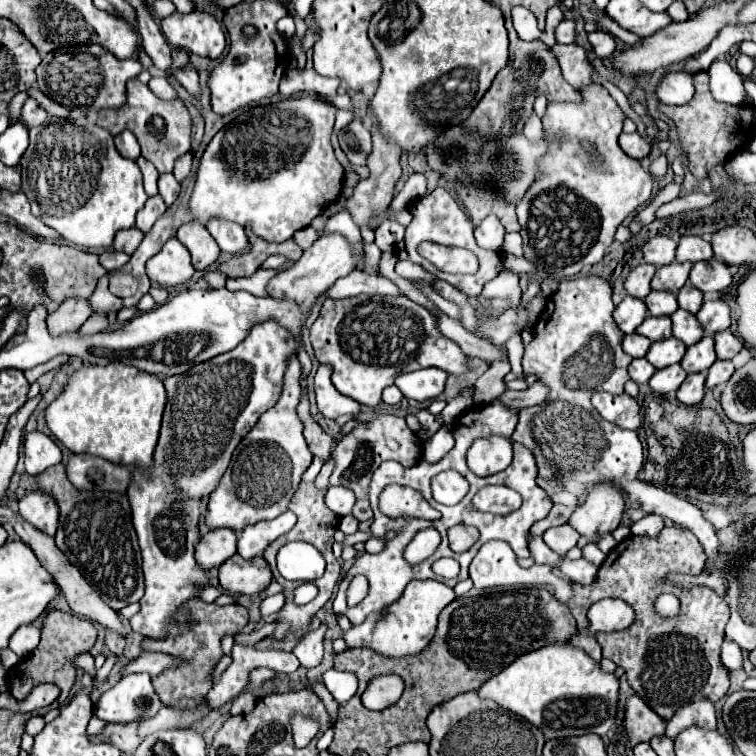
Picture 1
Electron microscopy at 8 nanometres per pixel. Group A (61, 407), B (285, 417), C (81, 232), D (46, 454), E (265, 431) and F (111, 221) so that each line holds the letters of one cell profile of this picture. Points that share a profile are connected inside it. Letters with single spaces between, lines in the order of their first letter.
A
B E
C F
D

